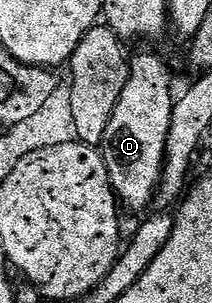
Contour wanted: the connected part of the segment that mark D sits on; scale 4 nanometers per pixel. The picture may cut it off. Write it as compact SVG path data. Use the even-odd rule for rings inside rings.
M142 50L129 59L129 64L130 75L120 92L120 100L116 100L100 149L115 197L125 209L142 210L153 203L162 178L176 94L170 91L170 70L160 55Z

